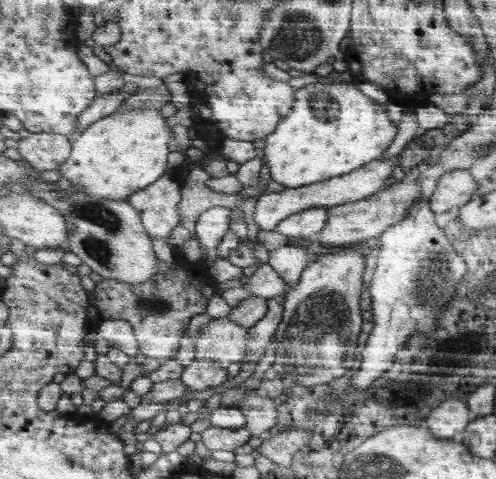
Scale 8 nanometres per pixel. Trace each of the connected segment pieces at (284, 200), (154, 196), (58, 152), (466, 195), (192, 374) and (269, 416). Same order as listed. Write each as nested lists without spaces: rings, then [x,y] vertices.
[[[400,154],[390,159],[376,159],[366,163],[365,166],[357,168],[356,171],[350,171],[348,175],[336,176],[305,187],[285,188],[279,192],[264,193],[255,202],[253,222],[258,229],[274,231],[279,223],[294,214],[299,214],[312,208],[330,209],[331,207],[369,199],[370,196],[377,195],[377,192],[384,188],[386,179],[392,174],[392,170],[399,165],[399,162]]]
[[[169,169],[157,183],[152,187],[136,192],[128,201],[140,212],[145,222],[145,228],[154,239],[170,242],[170,234],[174,234],[174,230],[178,226],[185,227],[181,214],[181,202],[184,201],[184,188],[186,188],[186,178],[188,171],[182,173],[174,173],[174,169]]]
[[[55,132],[33,133],[19,140],[19,152],[39,171],[60,168],[73,153],[74,138]]]
[[[469,170],[446,172],[438,180],[437,190],[429,200],[433,212],[440,214],[448,212],[450,208],[464,206],[478,190],[478,183],[470,176]]]
[[[194,360],[183,374],[183,382],[195,391],[196,396],[205,396],[228,382],[228,370],[210,360]]]
[[[254,391],[246,392],[236,405],[245,416],[247,423],[243,426],[251,436],[265,436],[276,424],[276,406],[273,399],[260,398]]]

